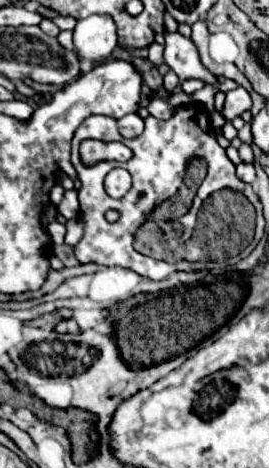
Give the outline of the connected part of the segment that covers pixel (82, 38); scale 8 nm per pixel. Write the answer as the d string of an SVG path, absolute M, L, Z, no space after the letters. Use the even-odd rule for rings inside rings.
M87 16L73 28L75 52L81 60L103 62L117 46L117 28L109 16Z

